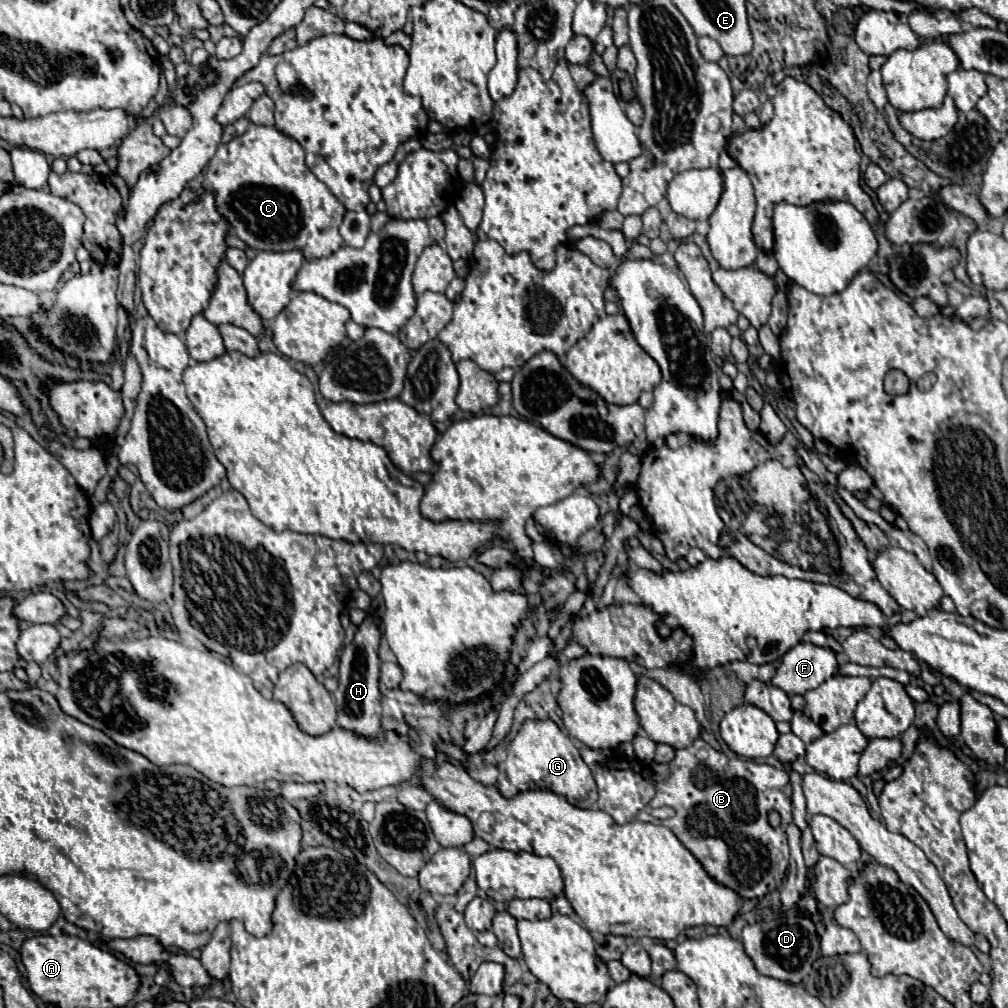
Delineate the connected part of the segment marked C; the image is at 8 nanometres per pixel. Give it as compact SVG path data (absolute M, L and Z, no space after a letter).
M250 125L250 129L244 135L234 137L230 143L222 143L218 147L216 155L210 159L208 169L204 173L202 189L216 189L216 209L228 221L230 235L236 235L256 251L302 251L302 255L308 261L328 257L344 245L344 239L338 229L342 225L346 209L332 195L332 191L306 167L304 155L306 153L296 139L280 133L274 127L258 125Z

